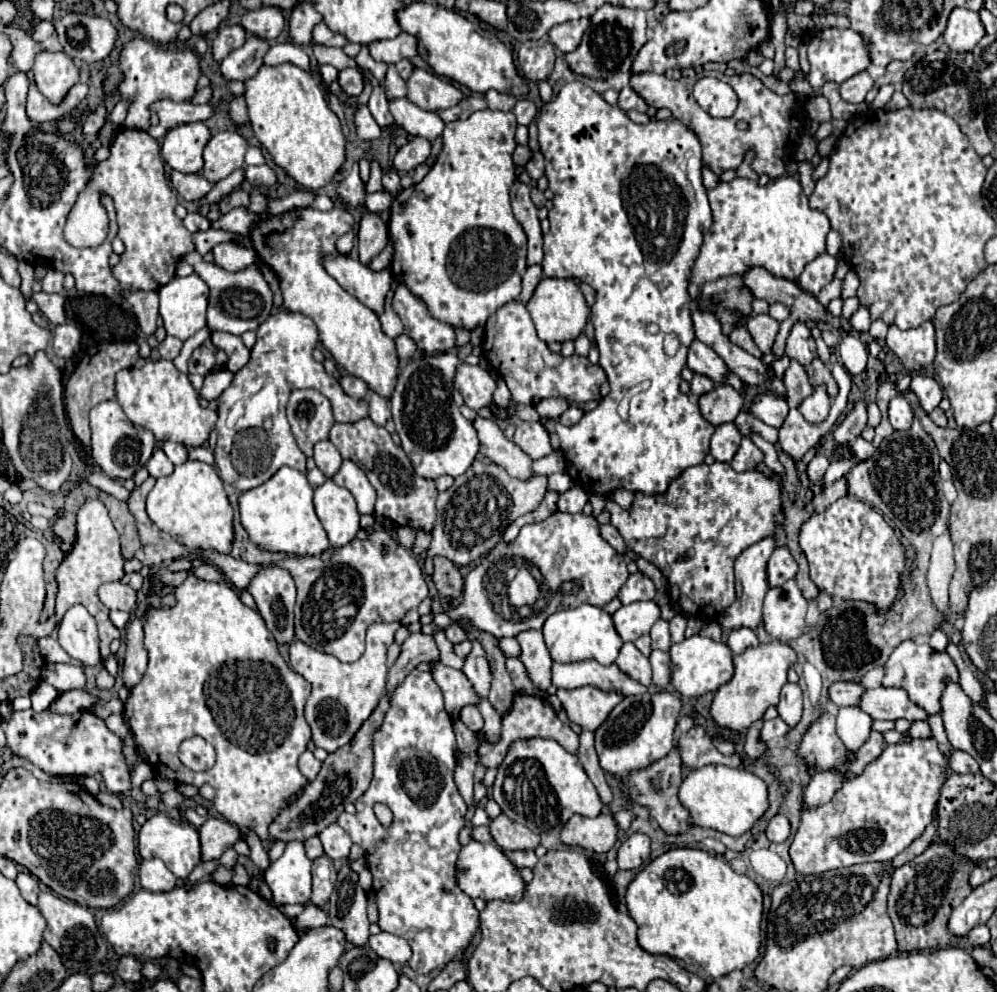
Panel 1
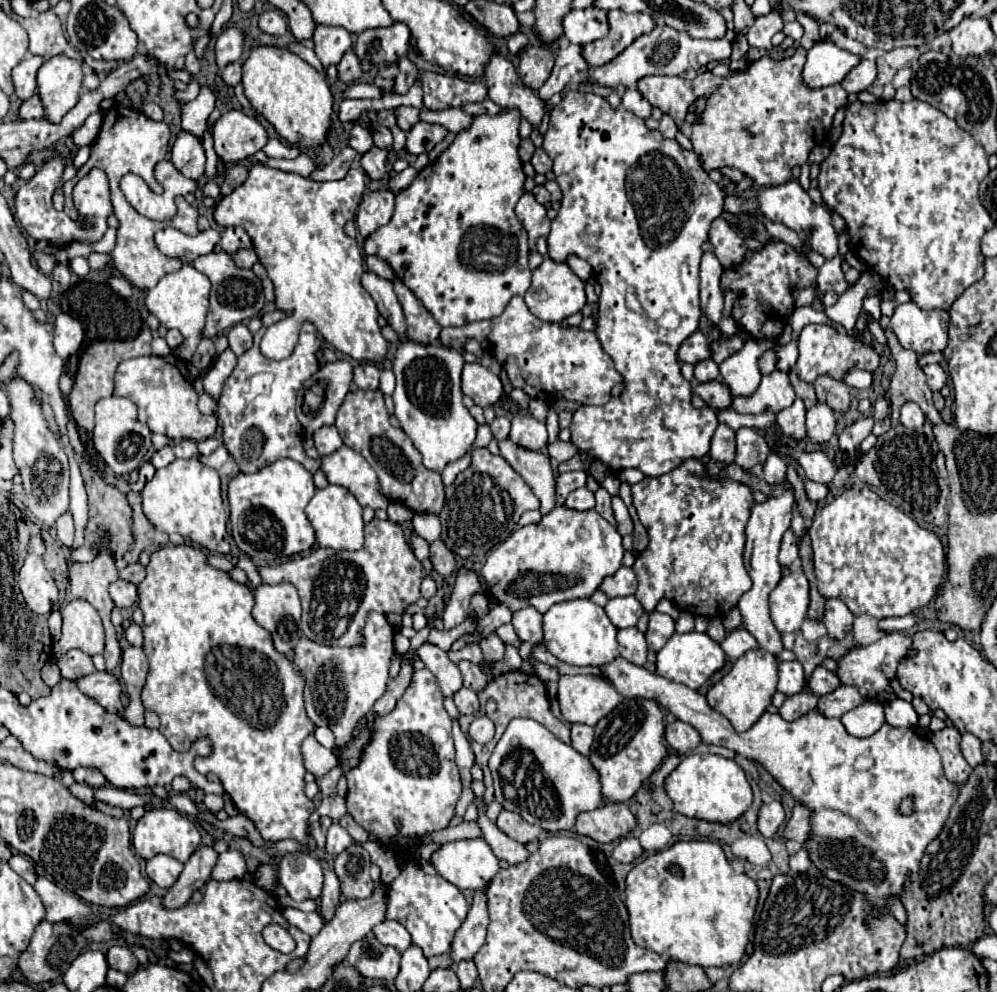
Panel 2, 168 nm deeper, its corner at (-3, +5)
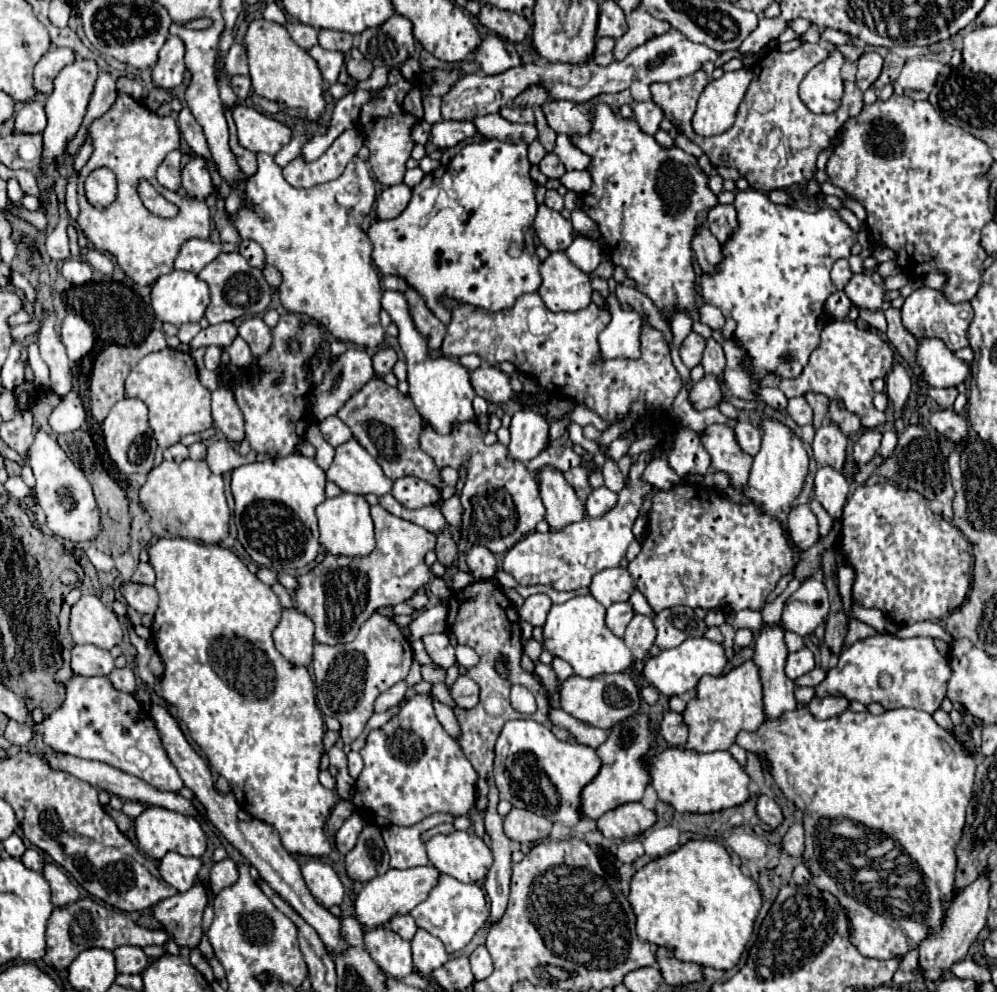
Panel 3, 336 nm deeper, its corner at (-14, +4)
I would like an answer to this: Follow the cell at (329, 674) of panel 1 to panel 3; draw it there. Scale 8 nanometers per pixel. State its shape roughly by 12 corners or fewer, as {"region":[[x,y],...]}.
{"region":[[374,613],[346,645],[314,645],[316,703],[350,745],[414,661]]}

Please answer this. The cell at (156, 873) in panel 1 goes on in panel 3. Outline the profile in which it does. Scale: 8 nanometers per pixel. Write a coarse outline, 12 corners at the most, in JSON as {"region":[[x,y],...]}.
{"region":[[166,853],[162,879],[188,891],[200,871],[200,859]]}

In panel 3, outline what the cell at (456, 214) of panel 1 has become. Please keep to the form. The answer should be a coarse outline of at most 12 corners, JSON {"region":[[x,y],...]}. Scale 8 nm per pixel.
{"region":[[470,143],[368,229],[448,325],[538,291],[528,145]]}

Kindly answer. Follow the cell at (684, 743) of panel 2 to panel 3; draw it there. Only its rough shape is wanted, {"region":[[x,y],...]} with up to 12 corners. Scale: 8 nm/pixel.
{"region":[[668,711],[660,735],[672,745],[688,741],[688,725],[682,715]]}

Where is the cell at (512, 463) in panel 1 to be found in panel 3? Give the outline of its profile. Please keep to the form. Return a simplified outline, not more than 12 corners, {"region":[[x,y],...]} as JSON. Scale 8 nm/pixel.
{"region":[[560,469],[534,471],[546,519],[560,529],[584,517],[584,503]]}

